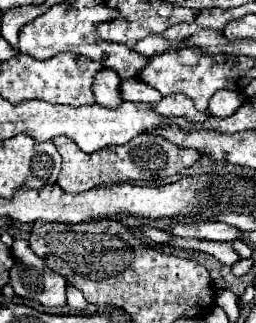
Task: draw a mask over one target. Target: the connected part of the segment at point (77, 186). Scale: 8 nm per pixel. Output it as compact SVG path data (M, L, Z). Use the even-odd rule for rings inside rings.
M140 135L128 145L110 145L108 149L100 149L100 153L84 153L80 147L68 137L54 137L54 145L60 151L64 163L58 175L58 187L68 193L82 193L100 185L114 185L114 183L128 183L128 181L162 181L170 175L176 175L190 167L194 161L200 159L196 149L182 149L174 143L166 141L158 135Z

